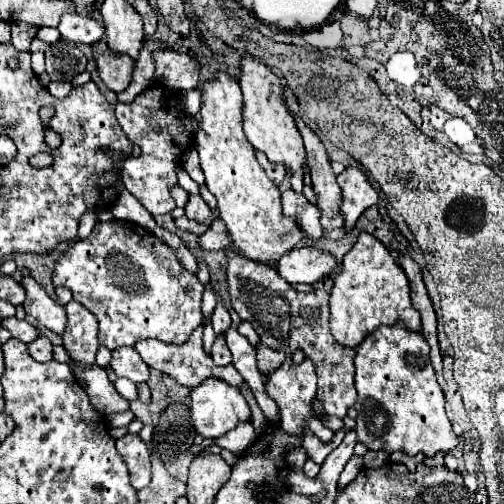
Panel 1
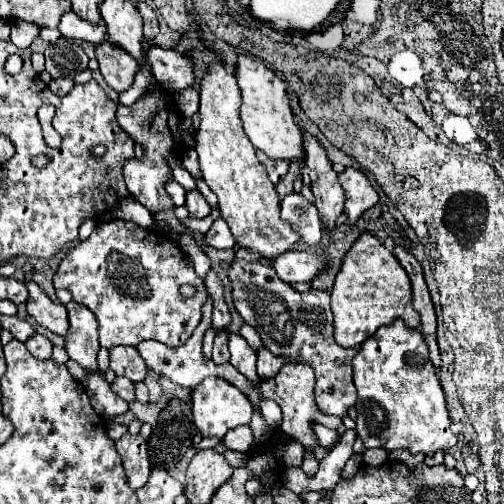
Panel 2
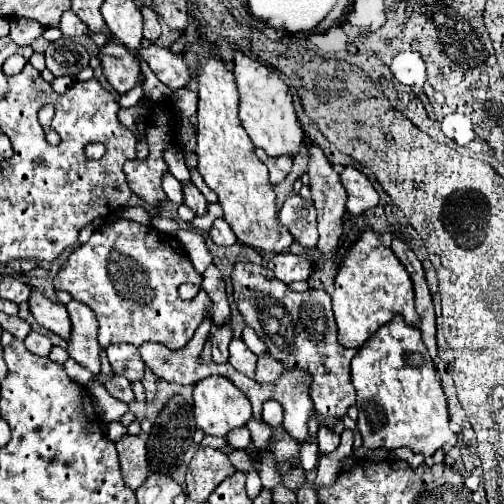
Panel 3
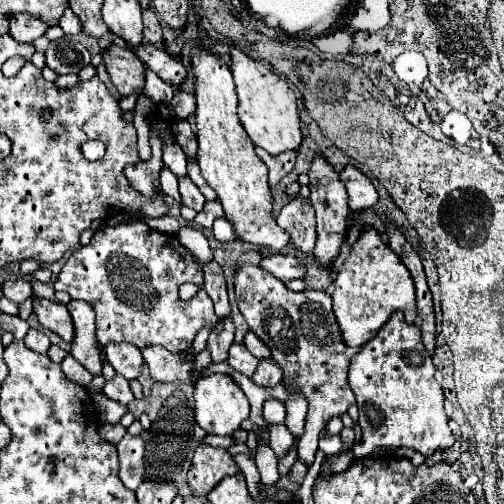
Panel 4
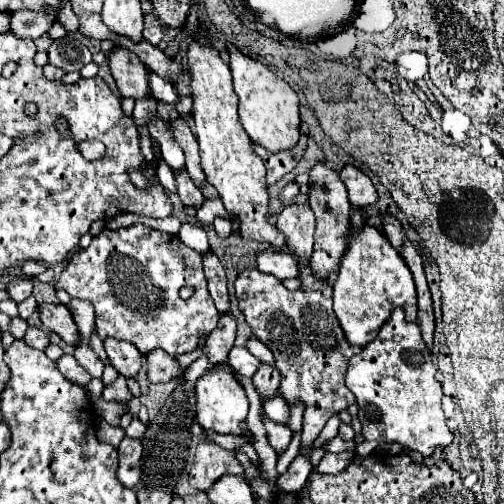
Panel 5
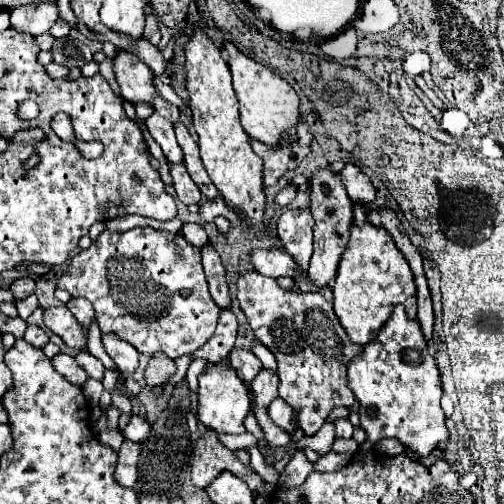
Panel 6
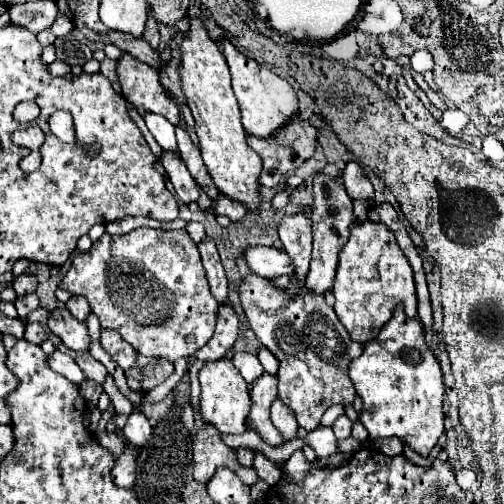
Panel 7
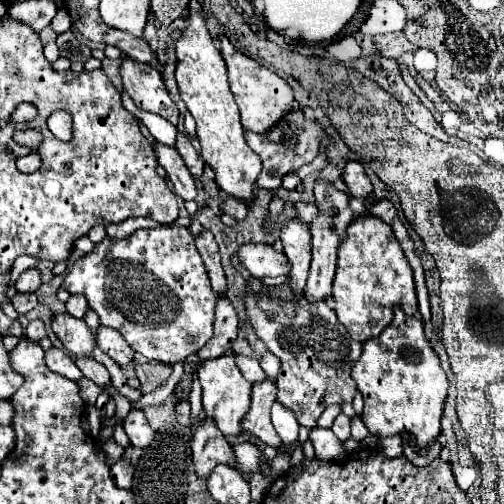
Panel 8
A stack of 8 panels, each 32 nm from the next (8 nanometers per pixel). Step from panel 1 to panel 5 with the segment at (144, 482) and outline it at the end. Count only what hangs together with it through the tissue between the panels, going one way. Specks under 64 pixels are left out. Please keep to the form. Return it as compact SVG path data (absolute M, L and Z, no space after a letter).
M124 438L120 448L118 448L118 454L120 454L120 464L118 464L116 478L126 488L136 488L136 484L140 482L142 442L140 440L132 440L132 438Z

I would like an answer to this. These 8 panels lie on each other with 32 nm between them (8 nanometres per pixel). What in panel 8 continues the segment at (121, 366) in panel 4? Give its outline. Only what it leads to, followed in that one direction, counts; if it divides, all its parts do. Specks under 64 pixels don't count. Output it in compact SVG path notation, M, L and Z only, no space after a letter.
M98 326L96 330L96 344L98 348L108 354L112 360L116 360L120 366L128 366L134 358L132 348L128 348L126 340L122 340L120 332L108 326Z

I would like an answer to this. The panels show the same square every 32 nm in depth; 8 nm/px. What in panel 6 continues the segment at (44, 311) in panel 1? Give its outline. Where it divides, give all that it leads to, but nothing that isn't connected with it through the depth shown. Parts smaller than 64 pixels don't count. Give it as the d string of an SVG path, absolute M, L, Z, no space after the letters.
M66 306L58 308L46 308L44 310L44 324L58 334L66 346L74 350L84 350L88 344L88 334L84 332L82 324L72 316L72 312Z

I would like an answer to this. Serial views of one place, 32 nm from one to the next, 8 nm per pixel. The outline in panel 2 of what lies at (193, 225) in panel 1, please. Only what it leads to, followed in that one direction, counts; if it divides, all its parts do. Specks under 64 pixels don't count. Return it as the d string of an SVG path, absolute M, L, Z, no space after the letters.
M214 206L206 218L190 218L190 220L184 220L182 224L184 224L186 228L194 230L194 232L206 234L206 232L210 230L210 226L212 226L212 222L214 222L216 218L220 218L220 210L218 210L218 206Z

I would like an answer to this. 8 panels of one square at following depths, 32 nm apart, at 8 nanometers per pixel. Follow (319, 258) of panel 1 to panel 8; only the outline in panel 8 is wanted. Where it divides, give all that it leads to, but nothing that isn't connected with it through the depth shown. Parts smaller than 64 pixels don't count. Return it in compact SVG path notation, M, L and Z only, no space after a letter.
M242 244L236 252L238 262L254 278L288 274L288 258L268 244Z

